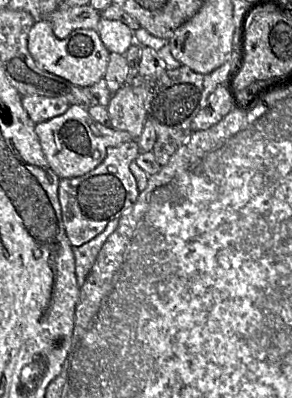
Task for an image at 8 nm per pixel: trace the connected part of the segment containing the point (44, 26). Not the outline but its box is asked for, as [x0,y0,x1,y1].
[28,20,110,87]

